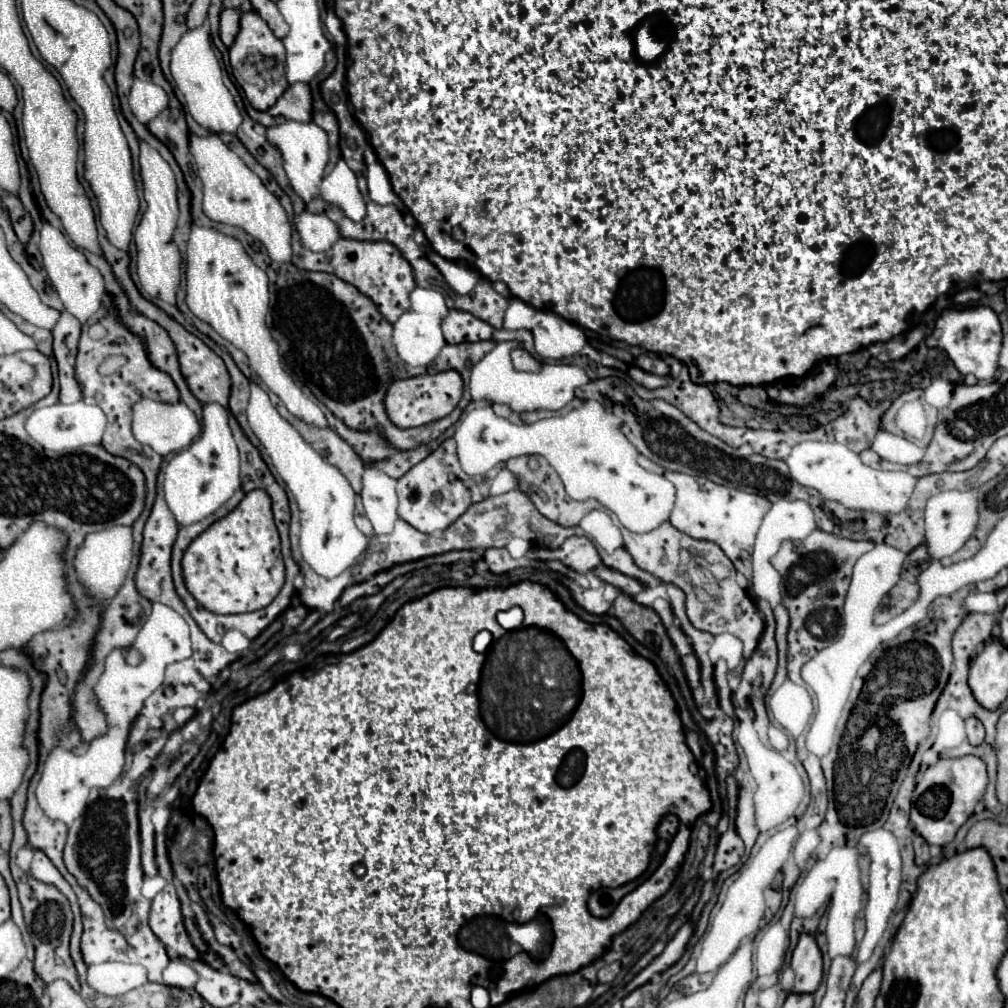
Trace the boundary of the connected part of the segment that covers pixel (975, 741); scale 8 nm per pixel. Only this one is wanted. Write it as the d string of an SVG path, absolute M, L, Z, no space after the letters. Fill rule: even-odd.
M966 719L966 733L972 745L980 745L984 741L984 725L980 723L980 719Z

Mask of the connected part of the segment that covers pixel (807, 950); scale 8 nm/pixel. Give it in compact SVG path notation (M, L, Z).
M802 933L792 953L792 969L796 971L796 993L814 993L822 979L822 951L816 937Z

